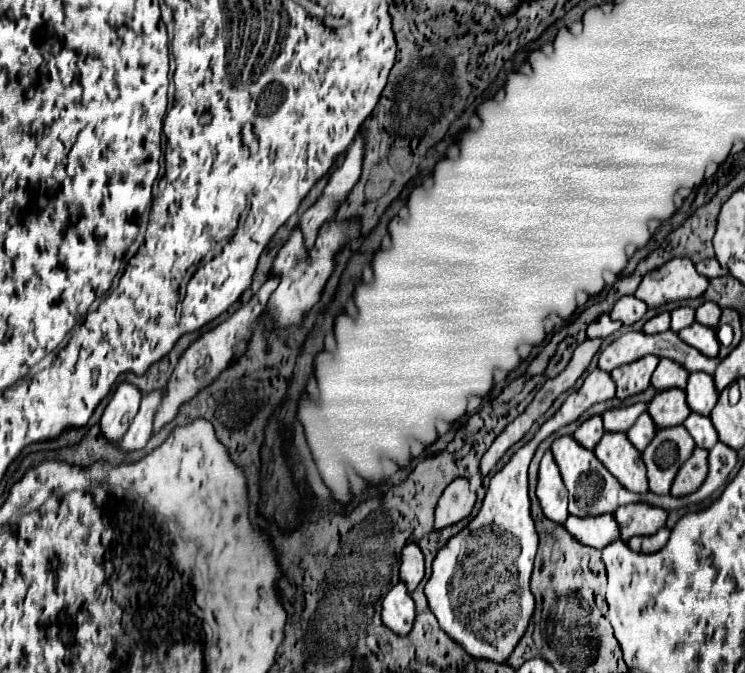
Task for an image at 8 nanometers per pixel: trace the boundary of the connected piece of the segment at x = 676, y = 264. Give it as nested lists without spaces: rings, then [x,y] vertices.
[[[671,259],[643,277],[635,297],[645,301],[649,307],[661,307],[671,301],[701,297],[707,285],[709,279],[695,271],[691,259]]]

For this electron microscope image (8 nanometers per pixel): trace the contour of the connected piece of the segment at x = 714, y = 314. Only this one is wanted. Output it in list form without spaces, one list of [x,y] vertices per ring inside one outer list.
[[[705,301],[705,303],[695,311],[695,321],[697,321],[697,323],[703,323],[705,327],[717,327],[719,315],[721,315],[721,309],[719,309],[715,303]]]

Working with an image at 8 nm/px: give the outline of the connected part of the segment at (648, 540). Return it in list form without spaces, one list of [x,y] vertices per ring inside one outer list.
[[[661,527],[655,535],[649,535],[649,537],[633,537],[627,545],[635,553],[653,553],[653,551],[659,551],[667,543],[669,533],[671,531],[667,527]]]

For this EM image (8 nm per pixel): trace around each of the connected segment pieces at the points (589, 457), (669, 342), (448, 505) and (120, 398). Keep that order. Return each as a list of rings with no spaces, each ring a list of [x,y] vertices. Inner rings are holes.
[[[559,437],[553,447],[551,447],[553,459],[561,471],[561,479],[569,491],[569,513],[571,515],[579,515],[579,517],[591,517],[591,515],[605,515],[605,513],[613,513],[617,507],[621,505],[629,505],[629,503],[647,503],[653,507],[661,507],[665,509],[665,495],[653,495],[653,493],[631,493],[625,487],[621,487],[617,483],[617,479],[613,479],[613,475],[603,467],[603,463],[599,463],[593,455],[593,451],[583,449],[573,437]]]
[[[631,331],[631,333],[625,333],[621,335],[617,341],[613,341],[609,347],[605,347],[599,355],[599,369],[611,373],[613,369],[621,367],[621,365],[627,365],[627,363],[633,363],[637,361],[639,357],[645,357],[645,355],[655,355],[655,357],[665,357],[665,359],[671,359],[675,363],[679,363],[681,367],[685,367],[687,373],[693,373],[693,371],[701,371],[701,373],[707,373],[707,375],[713,375],[715,369],[717,369],[717,363],[719,363],[719,357],[715,359],[709,359],[705,355],[701,355],[697,349],[689,347],[687,343],[683,343],[677,333],[673,331],[665,331],[665,333],[659,333],[659,335],[645,335],[641,331]]]
[[[457,477],[443,491],[437,509],[435,509],[435,531],[441,531],[449,525],[463,521],[475,505],[475,493],[469,489],[469,481]]]
[[[121,383],[113,395],[113,399],[109,401],[109,405],[105,407],[105,413],[101,417],[101,433],[109,443],[117,443],[125,431],[129,429],[133,417],[139,411],[139,403],[141,403],[141,391],[135,389],[129,383]]]

